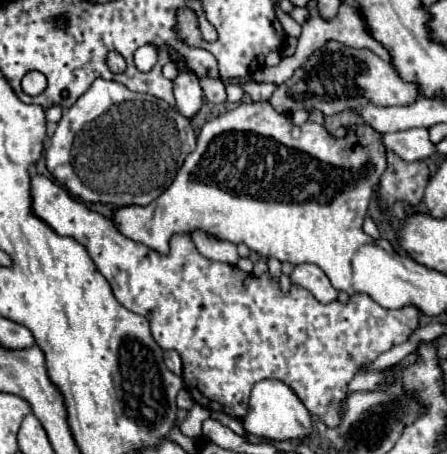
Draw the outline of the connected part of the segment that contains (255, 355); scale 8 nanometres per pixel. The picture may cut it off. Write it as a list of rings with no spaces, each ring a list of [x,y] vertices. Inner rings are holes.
[[[37,172],[31,176],[31,210],[59,236],[69,236],[87,248],[95,268],[111,284],[115,298],[127,310],[149,320],[151,334],[163,350],[179,352],[183,360],[183,380],[189,394],[197,404],[213,412],[243,418],[247,414],[253,384],[265,378],[275,378],[289,384],[305,408],[333,428],[339,424],[347,382],[359,372],[359,366],[375,360],[381,352],[391,350],[395,344],[403,344],[419,326],[419,310],[413,306],[387,310],[373,302],[367,294],[355,294],[347,304],[337,300],[331,304],[321,304],[301,286],[291,286],[291,292],[283,294],[279,284],[273,282],[269,274],[255,278],[253,274],[241,272],[237,266],[203,258],[187,234],[171,238],[169,256],[157,254],[155,250],[119,234],[109,218],[75,202],[65,188]]]

